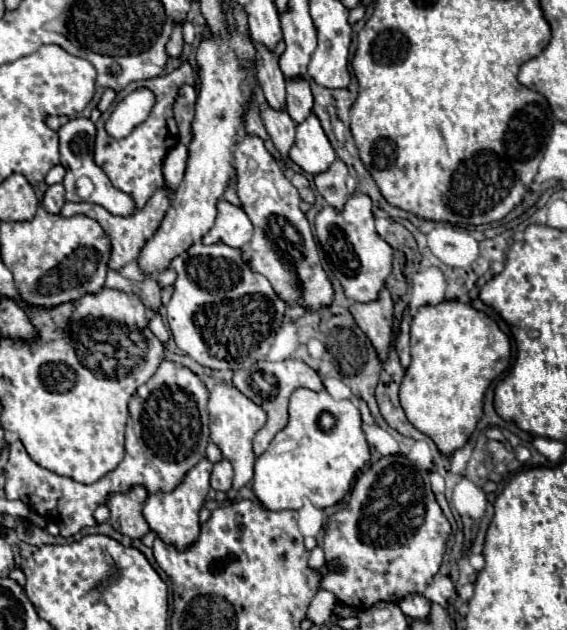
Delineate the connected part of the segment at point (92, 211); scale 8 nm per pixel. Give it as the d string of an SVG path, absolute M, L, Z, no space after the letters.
M159 188L159 190L149 198L149 202L145 204L145 208L137 210L135 214L131 214L131 216L127 216L127 218L123 218L123 216L113 216L113 214L109 214L103 206L89 204L89 202L79 202L79 204L65 202L61 214L63 214L63 216L85 214L85 216L97 220L97 222L103 226L103 230L107 232L107 236L111 238L111 260L109 260L109 268L111 268L111 270L121 270L121 268L123 268L125 264L129 264L131 260L137 260L137 258L139 258L141 248L143 248L145 242L157 232L157 228L159 228L159 224L163 222L165 212L167 212L169 206L171 206L171 198L169 198L167 190L165 190L165 188Z

